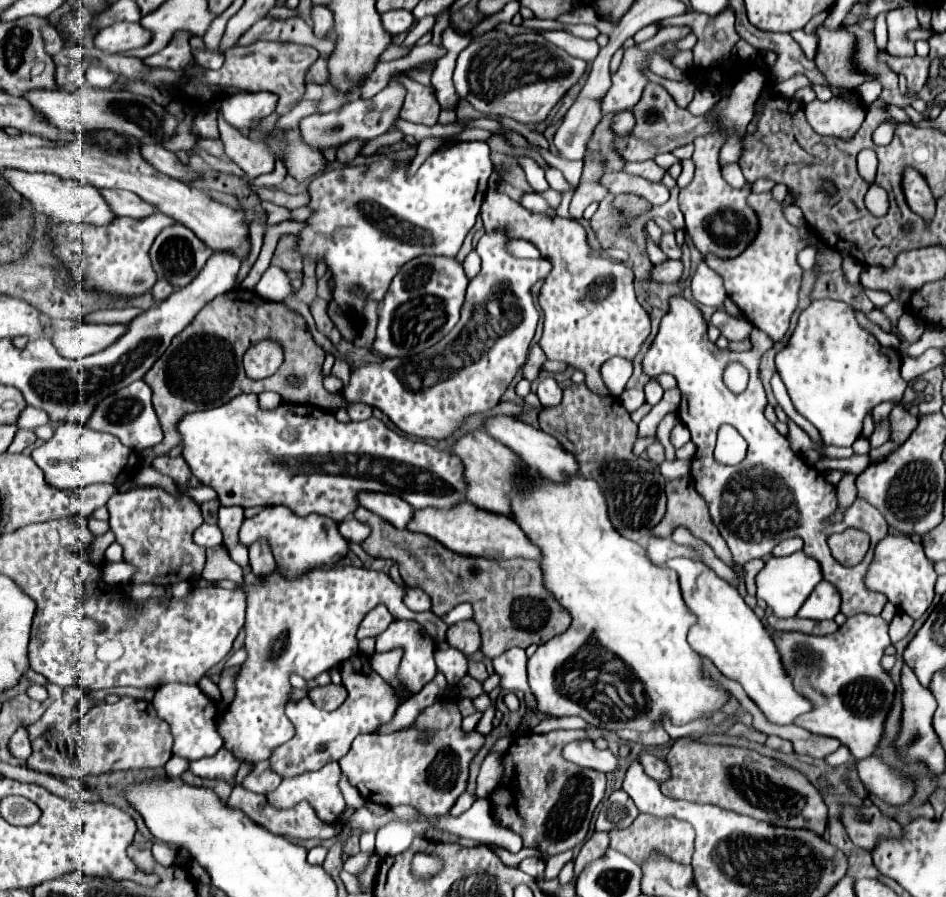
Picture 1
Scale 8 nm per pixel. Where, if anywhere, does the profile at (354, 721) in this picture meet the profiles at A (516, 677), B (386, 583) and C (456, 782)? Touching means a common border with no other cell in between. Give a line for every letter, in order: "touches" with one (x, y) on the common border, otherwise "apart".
A: apart
B: touches (291, 724)
C: touches (353, 741)

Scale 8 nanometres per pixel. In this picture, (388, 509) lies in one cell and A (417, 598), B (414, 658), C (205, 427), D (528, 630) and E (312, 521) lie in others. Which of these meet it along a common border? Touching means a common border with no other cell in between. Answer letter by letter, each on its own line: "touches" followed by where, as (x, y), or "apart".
A: apart
B: apart
C: touches (386, 493)
D: touches (382, 518)
E: apart

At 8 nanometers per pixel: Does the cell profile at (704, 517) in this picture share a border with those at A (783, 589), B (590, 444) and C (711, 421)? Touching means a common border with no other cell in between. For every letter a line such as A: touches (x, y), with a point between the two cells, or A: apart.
A: apart
B: touches (666, 507)
C: touches (711, 517)

